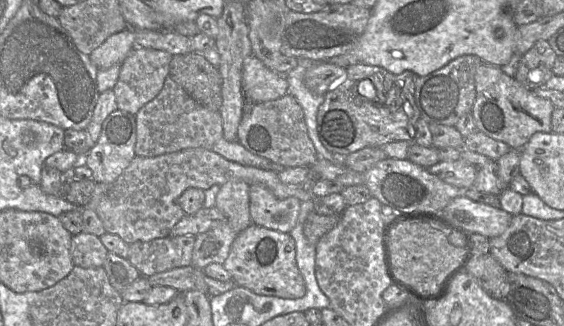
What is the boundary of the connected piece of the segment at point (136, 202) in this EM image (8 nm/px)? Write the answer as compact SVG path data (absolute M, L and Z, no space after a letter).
M193 148L156 157L135 156L124 172L107 187L104 196L96 208L96 213L101 219L107 233L119 236L129 245L137 241L146 242L165 238L169 236L172 228L185 216L179 204L179 197L185 190L199 188L206 191L213 185L222 186L233 180L242 180L248 185L261 184L279 199L293 196L302 202L311 199L313 196L310 187L289 186L281 182L278 172L243 166L221 157L212 150Z

